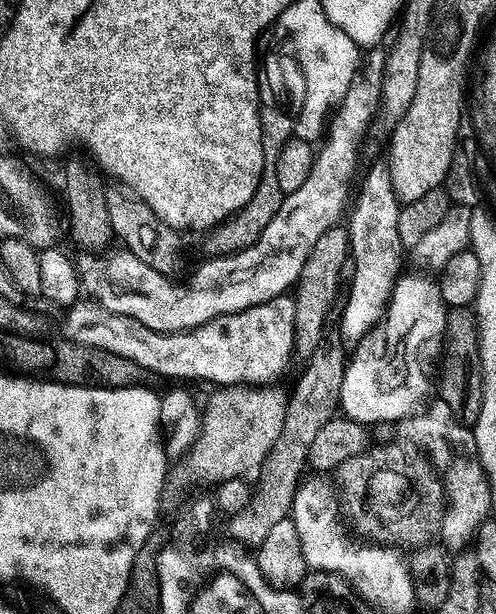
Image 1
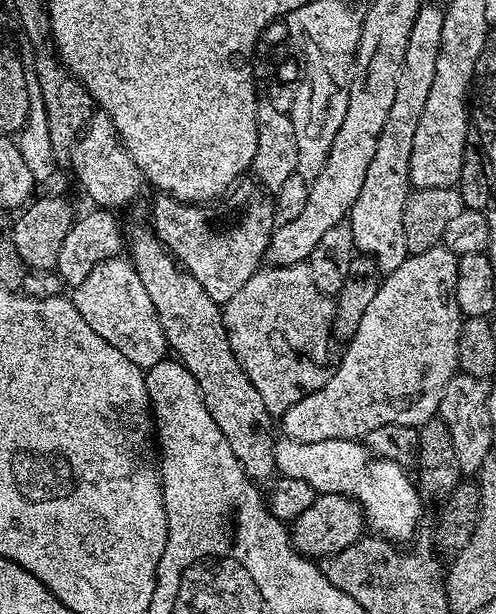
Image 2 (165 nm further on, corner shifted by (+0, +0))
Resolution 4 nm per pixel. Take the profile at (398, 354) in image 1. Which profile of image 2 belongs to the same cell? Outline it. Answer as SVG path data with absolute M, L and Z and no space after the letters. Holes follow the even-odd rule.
M437 246L430 250L413 252L408 255L398 266L398 270L387 273L381 279L378 294L374 294L374 302L366 306L366 314L362 314L362 322L358 322L358 330L354 330L351 340L347 341L344 357L340 360L340 365L331 369L327 382L318 390L306 394L290 410L286 410L283 416L279 417L278 424L284 427L283 435L294 442L326 442L330 438L342 438L343 440L360 440L367 438L370 430L378 430L378 426L410 426L419 429L421 424L433 419L440 411L440 403L446 390L446 382L456 375L458 371L458 361L460 359L460 325L462 317L460 307L454 294L454 286L458 282L458 257L449 248Z

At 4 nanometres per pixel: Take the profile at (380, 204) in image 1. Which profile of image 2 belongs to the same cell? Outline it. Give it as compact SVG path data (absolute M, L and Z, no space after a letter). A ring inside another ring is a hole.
M425 3L414 18L410 29L410 42L398 74L398 90L394 90L394 103L390 114L382 126L374 158L370 158L370 170L366 170L366 182L362 182L362 194L354 202L346 222L354 234L357 253L376 261L380 273L398 270L404 259L410 255L406 250L406 238L402 234L402 210L410 191L410 150L414 150L414 130L418 130L418 118L430 95L430 85L434 82L434 65L438 62L438 46L442 44L442 22L444 8L441 5Z

